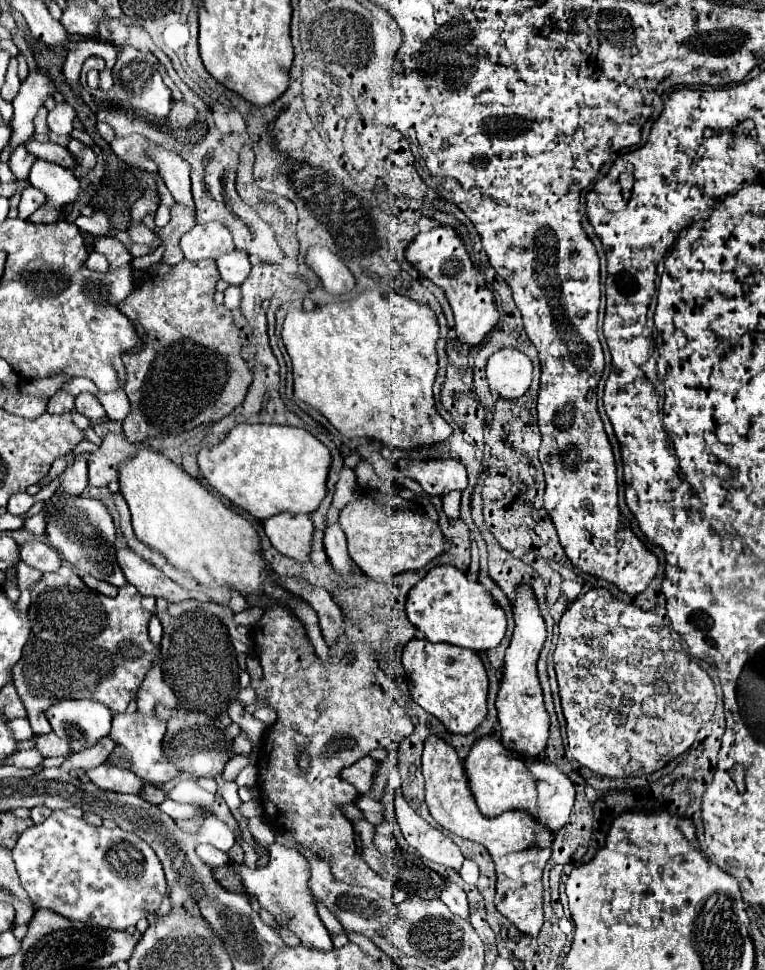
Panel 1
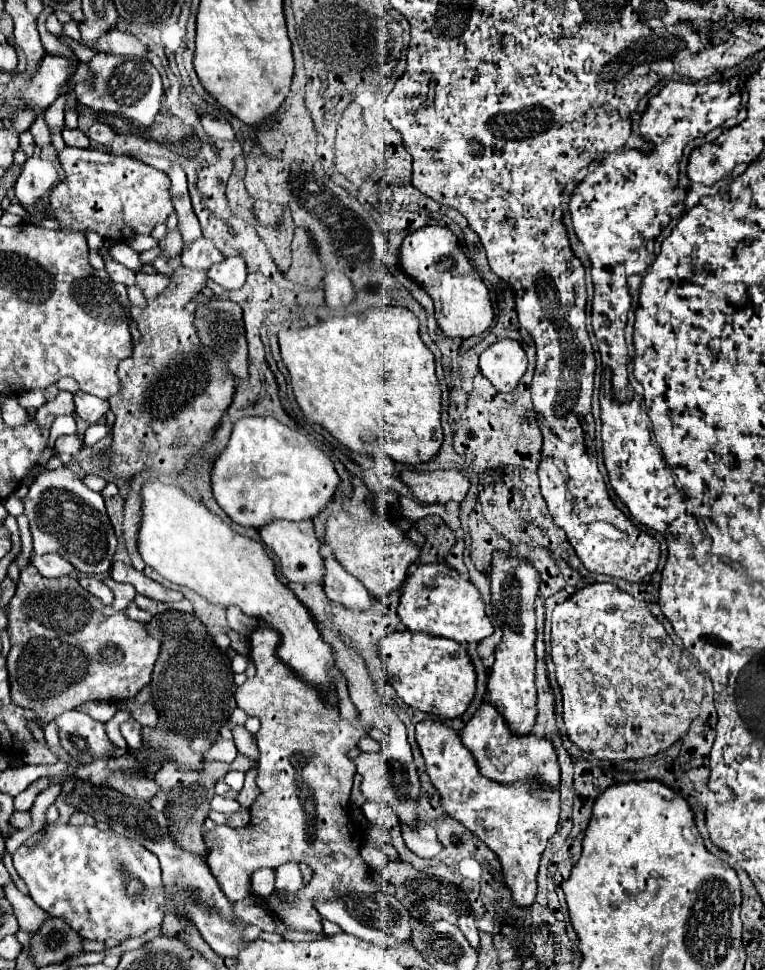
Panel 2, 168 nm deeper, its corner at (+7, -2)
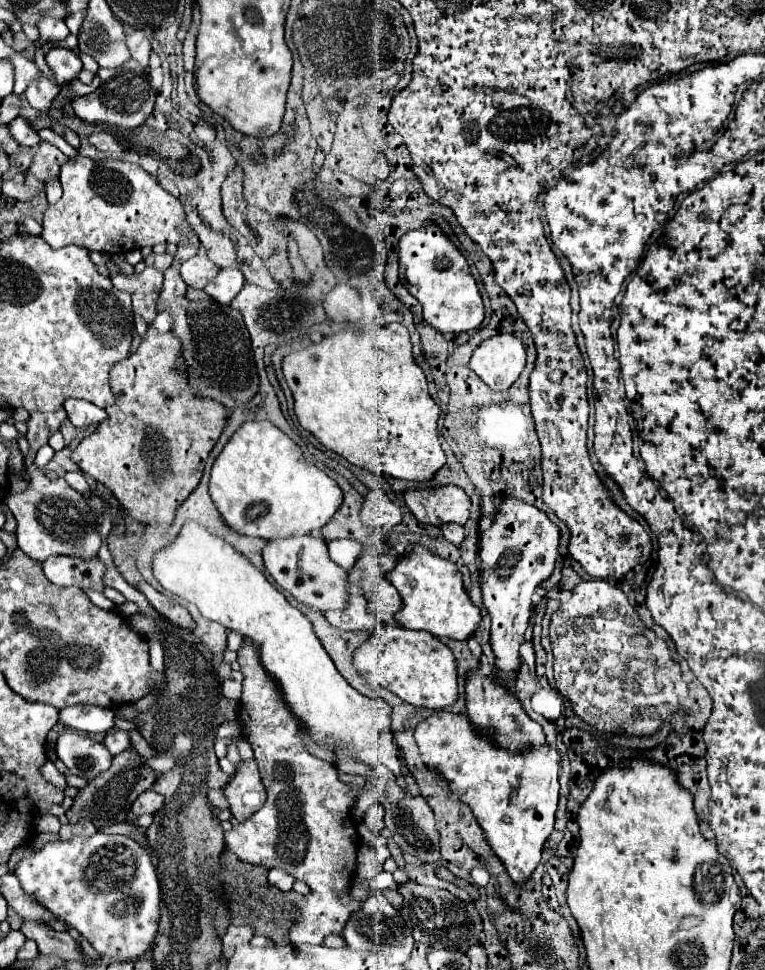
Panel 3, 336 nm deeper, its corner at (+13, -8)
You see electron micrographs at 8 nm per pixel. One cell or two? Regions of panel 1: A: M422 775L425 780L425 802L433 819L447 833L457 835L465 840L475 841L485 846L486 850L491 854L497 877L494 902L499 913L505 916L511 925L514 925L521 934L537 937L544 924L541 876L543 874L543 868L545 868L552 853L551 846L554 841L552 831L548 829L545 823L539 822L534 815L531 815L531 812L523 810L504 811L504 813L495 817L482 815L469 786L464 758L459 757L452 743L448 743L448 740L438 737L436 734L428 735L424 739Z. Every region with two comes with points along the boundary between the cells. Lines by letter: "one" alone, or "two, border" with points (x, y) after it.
A: one

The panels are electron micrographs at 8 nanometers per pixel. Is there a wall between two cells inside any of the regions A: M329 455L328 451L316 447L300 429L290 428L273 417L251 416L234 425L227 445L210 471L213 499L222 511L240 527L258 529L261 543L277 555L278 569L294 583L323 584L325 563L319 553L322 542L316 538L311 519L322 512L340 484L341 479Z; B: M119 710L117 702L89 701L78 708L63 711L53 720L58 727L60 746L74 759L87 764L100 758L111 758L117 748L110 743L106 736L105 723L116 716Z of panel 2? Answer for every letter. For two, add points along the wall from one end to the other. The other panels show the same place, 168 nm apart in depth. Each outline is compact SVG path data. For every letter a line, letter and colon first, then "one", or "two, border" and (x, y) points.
A: two, border (310, 519), (287, 520), (275, 518), (258, 529)
B: two, border (77, 709), (86, 712), (104, 724)

